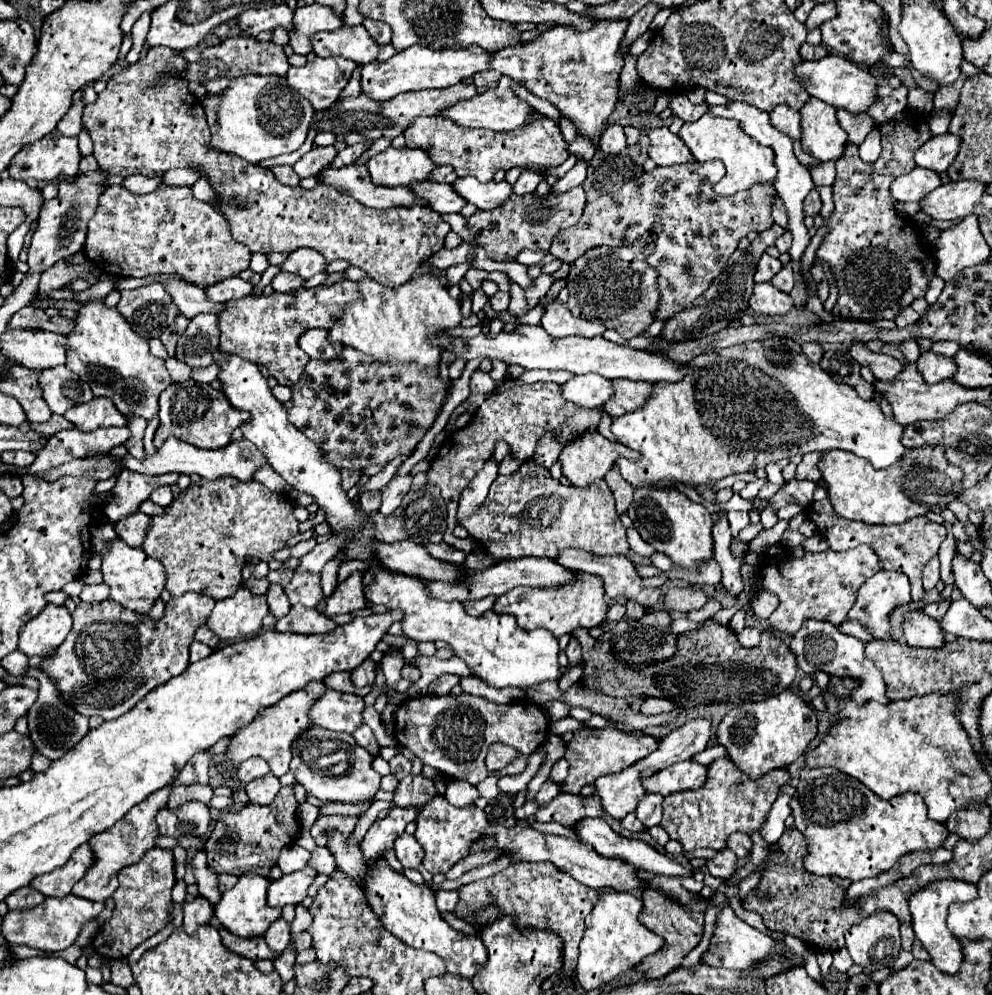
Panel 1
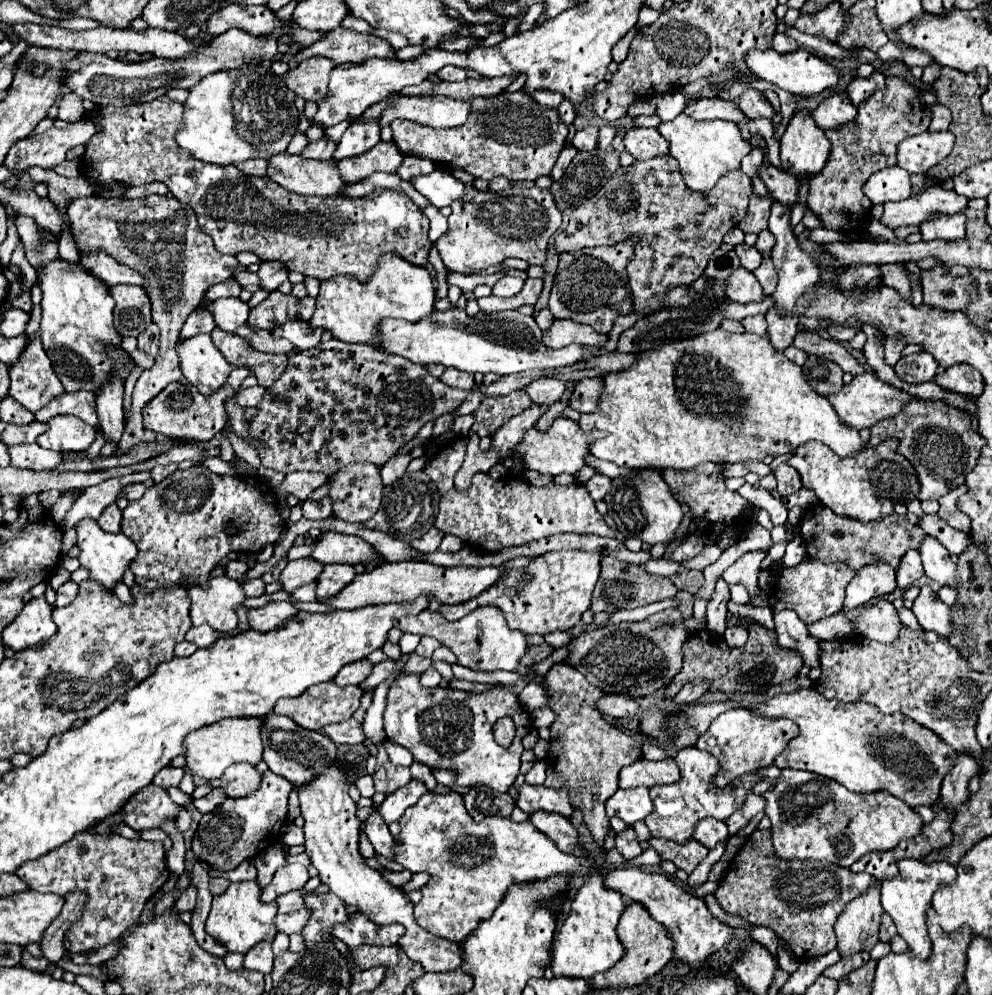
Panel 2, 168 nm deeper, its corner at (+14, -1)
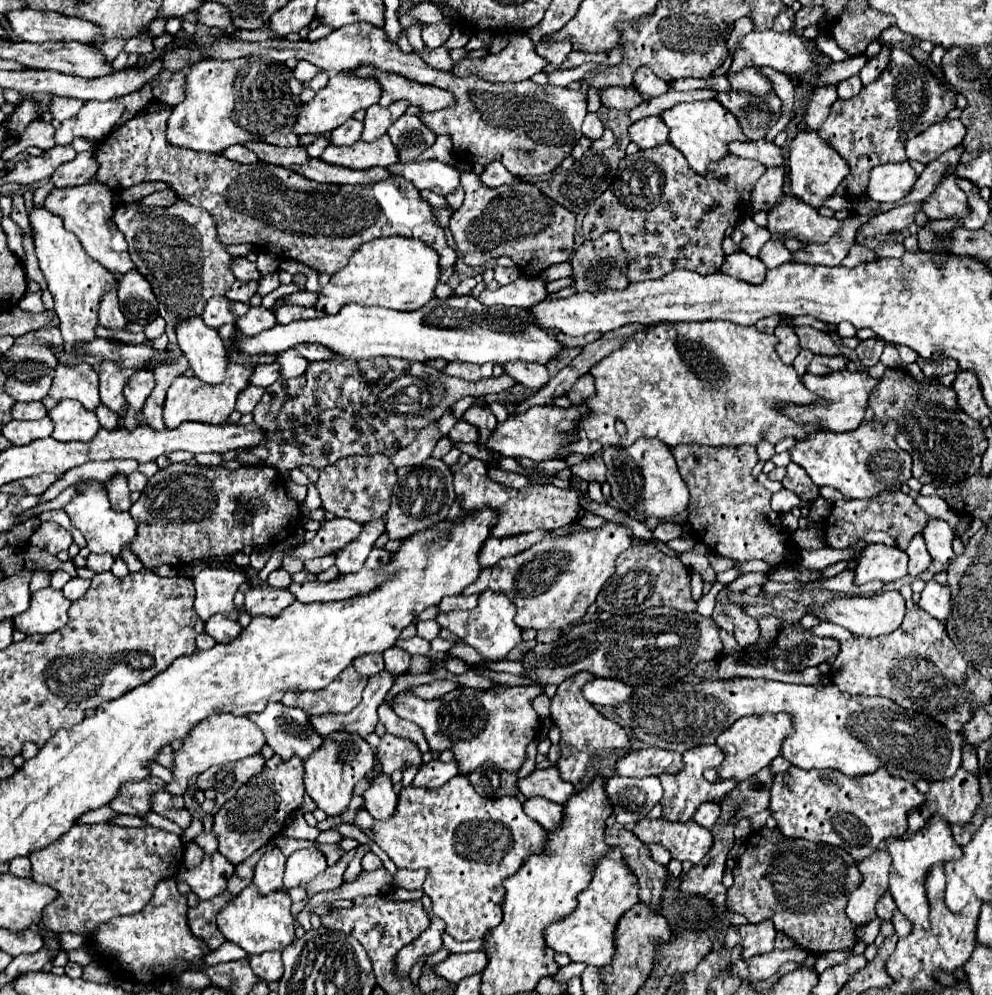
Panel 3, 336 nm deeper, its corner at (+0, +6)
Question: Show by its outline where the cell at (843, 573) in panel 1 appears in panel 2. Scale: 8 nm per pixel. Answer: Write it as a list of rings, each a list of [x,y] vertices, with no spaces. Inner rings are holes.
[[[805,558],[801,564],[777,572],[777,582],[773,588],[773,594],[777,596],[777,604],[773,606],[773,610],[783,610],[783,608],[795,610],[805,624],[813,624],[821,618],[833,616],[841,612],[845,586],[851,582],[853,576],[855,570],[849,568],[847,564],[823,564],[819,560]]]

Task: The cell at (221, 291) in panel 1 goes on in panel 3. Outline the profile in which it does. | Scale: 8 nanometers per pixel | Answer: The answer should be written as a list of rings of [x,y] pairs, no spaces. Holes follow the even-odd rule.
[[[235,281],[233,287],[225,293],[231,301],[241,301],[241,303],[249,303],[251,295],[257,291],[257,283],[243,283],[243,281]]]

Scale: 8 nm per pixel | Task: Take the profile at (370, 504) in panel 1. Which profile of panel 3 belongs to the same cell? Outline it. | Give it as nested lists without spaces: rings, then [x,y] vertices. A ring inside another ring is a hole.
[[[355,455],[329,465],[319,475],[319,495],[325,511],[335,517],[347,517],[357,523],[369,523],[373,519],[381,519],[389,509],[389,497],[393,485],[397,483],[397,473],[389,457],[385,455]]]

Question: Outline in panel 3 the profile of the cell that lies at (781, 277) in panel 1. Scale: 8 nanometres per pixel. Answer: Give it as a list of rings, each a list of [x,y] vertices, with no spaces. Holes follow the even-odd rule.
[[[769,239],[763,245],[763,249],[759,253],[759,259],[765,261],[767,269],[777,269],[783,263],[789,263],[791,261],[791,253],[785,249],[785,245],[783,245],[781,239]]]

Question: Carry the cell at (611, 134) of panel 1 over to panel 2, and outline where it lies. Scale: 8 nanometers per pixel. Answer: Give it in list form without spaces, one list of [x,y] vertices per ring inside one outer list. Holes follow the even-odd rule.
[[[587,126],[587,128],[583,128],[583,130],[577,130],[575,134],[573,134],[573,138],[571,138],[571,144],[577,148],[577,150],[587,150],[587,152],[591,152],[591,150],[595,150],[597,148],[597,128],[593,128],[593,126]]]

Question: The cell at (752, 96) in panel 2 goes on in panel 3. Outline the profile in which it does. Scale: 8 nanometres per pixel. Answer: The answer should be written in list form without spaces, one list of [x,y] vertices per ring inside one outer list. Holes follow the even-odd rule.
[[[755,67],[751,69],[743,69],[741,73],[735,73],[731,75],[731,87],[735,91],[745,91],[745,93],[751,93],[751,95],[759,95],[759,97],[765,97],[767,93],[773,91],[773,85],[771,81]]]

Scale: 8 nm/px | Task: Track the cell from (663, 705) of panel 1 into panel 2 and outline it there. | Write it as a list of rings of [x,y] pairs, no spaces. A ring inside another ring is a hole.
[[[603,694],[601,700],[595,702],[595,708],[603,714],[603,716],[613,716],[613,718],[625,718],[627,714],[629,716],[635,716],[637,712],[637,704],[625,696],[619,696],[619,694]]]

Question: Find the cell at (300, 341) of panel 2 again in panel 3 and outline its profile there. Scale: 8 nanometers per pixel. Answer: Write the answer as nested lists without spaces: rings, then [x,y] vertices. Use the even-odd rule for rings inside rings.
[[[281,307],[277,309],[275,313],[277,321],[287,325],[287,323],[293,323],[293,321],[301,321],[301,319],[313,319],[313,317],[319,317],[319,313],[313,309],[313,307]]]

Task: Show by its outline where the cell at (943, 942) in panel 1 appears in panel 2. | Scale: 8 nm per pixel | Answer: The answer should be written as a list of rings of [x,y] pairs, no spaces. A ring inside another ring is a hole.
[[[903,858],[899,860],[899,874],[897,878],[883,880],[881,888],[881,906],[883,910],[893,918],[899,936],[909,944],[909,950],[913,950],[921,960],[927,960],[931,956],[931,940],[925,926],[925,912],[931,904],[931,896],[939,888],[941,882],[953,882],[957,876],[955,866],[949,862],[931,862],[925,864],[923,860],[915,858]]]

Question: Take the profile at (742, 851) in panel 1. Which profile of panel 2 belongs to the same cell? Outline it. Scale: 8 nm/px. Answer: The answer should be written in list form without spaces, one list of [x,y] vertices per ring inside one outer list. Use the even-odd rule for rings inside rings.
[[[699,820],[697,828],[693,830],[693,838],[697,838],[697,842],[707,846],[709,850],[715,848],[715,844],[725,840],[727,836],[729,836],[727,824],[719,820]]]

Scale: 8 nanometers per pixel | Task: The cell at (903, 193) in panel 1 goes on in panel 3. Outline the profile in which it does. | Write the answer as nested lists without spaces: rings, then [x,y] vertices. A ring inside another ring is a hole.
[[[909,161],[885,163],[885,165],[877,165],[871,171],[867,193],[873,201],[895,203],[909,195],[915,181],[917,181],[917,173],[909,165]]]

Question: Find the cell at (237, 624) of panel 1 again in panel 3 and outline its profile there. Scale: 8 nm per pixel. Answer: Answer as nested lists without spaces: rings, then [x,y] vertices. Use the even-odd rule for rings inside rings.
[[[203,569],[195,579],[195,611],[207,621],[211,615],[221,613],[229,619],[239,619],[239,609],[233,603],[237,589],[247,581],[241,571],[227,569]]]

